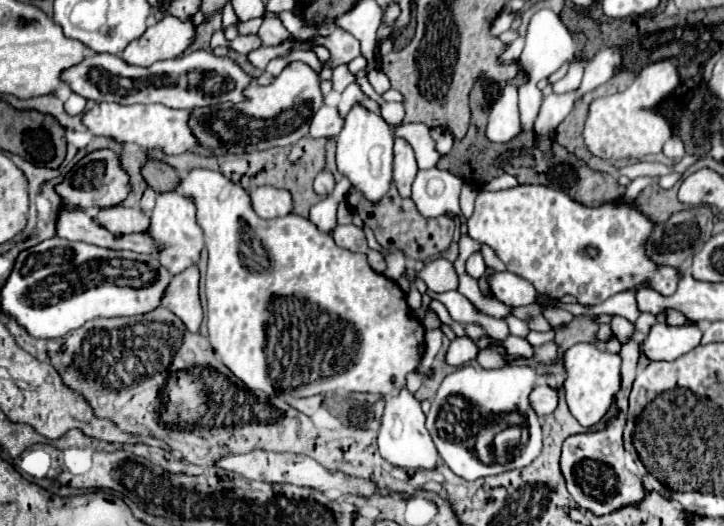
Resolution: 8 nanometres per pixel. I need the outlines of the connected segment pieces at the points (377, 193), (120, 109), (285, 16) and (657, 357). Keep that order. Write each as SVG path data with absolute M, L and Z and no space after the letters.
M355 103L345 117L345 127L337 137L337 169L359 189L369 201L377 203L391 187L391 163L393 163L393 133L385 119L367 111Z
M101 103L97 111L83 115L83 123L93 135L111 137L119 143L135 143L143 149L157 149L165 155L181 155L187 151L197 153L199 141L189 127L189 111L169 109L161 103L149 105L119 105L119 103Z
M285 11L278 14L279 19L282 21L285 28L296 38L307 40L311 35L328 36L328 26L321 25L308 25L302 18L296 15L293 11Z
M655 323L647 333L641 349L649 361L675 361L701 343L703 331L695 325L671 327L667 323Z

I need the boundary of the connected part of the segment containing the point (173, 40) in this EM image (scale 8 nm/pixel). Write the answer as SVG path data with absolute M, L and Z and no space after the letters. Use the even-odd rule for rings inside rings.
M165 15L155 25L147 27L147 31L129 43L123 51L123 59L129 65L149 67L155 61L175 59L185 53L195 41L195 25L191 19L177 19L173 15Z

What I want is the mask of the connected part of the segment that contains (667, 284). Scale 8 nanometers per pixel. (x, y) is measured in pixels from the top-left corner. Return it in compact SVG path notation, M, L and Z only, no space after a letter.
M517 185L501 191L479 191L475 211L467 219L469 237L489 245L507 265L507 271L531 281L537 293L547 293L555 299L573 295L581 305L595 305L611 295L641 285L651 285L661 295L675 293L679 271L669 265L659 265L647 255L647 241L653 235L653 227L653 221L647 219L635 203L613 201L589 209L571 199L565 190L549 185Z

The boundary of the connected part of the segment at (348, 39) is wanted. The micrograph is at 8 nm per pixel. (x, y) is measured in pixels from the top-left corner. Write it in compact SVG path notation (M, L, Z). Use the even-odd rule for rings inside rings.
M331 25L331 35L327 39L321 39L321 45L325 45L331 51L331 59L327 61L331 67L337 67L341 63L349 63L361 55L359 39L355 39L347 31L337 29L333 25Z

